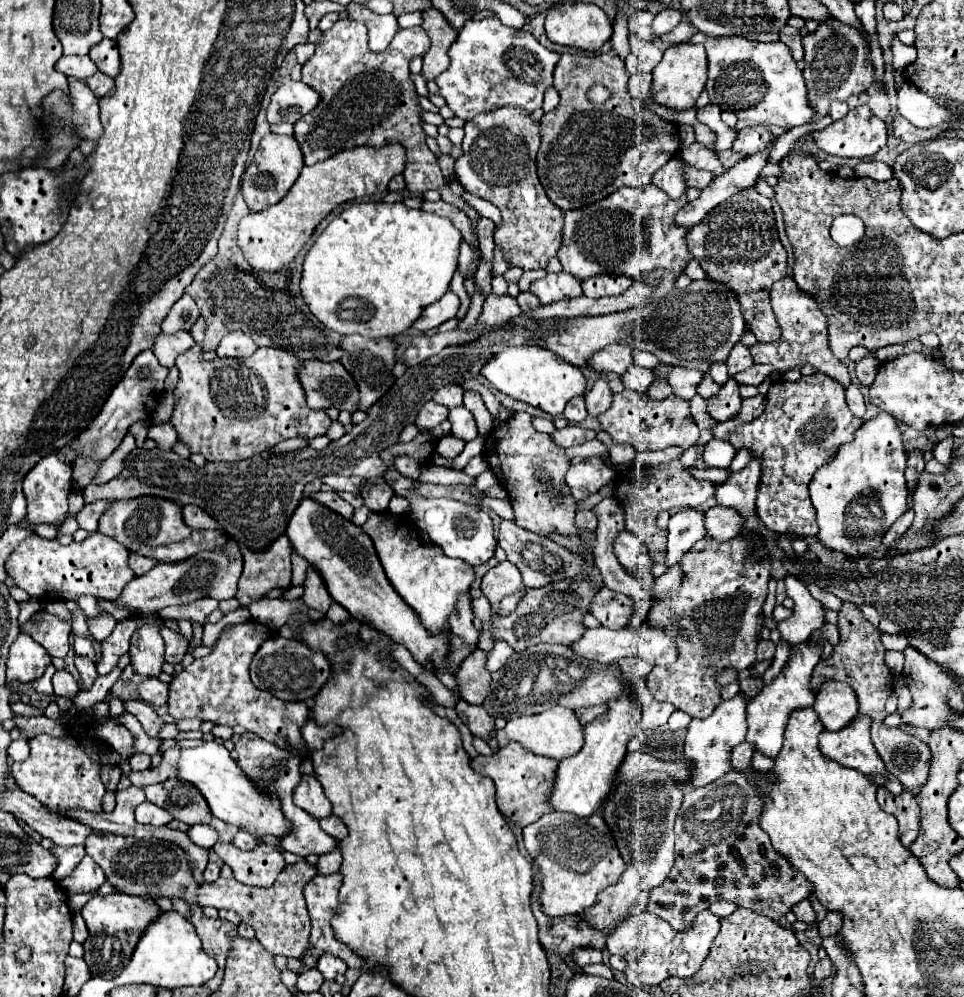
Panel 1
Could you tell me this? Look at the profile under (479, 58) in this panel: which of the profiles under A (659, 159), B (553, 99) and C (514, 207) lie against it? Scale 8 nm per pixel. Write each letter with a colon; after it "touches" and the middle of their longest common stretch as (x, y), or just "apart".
A: touches (553, 69)
B: touches (544, 95)
C: touches (499, 108)

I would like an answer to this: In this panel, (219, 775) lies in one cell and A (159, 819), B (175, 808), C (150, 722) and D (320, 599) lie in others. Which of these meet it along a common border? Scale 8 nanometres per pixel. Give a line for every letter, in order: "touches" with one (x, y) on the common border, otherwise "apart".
A: apart
B: touches (199, 792)
C: apart
D: apart

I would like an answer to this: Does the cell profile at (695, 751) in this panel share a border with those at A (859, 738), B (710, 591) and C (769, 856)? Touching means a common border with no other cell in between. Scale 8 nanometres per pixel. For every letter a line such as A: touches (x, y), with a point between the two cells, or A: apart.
A: apart
B: touches (708, 715)
C: touches (711, 782)

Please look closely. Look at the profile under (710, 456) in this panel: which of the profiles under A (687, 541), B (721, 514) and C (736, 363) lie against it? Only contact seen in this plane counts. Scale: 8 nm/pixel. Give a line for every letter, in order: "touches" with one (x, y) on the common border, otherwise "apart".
A: apart
B: apart
C: apart

